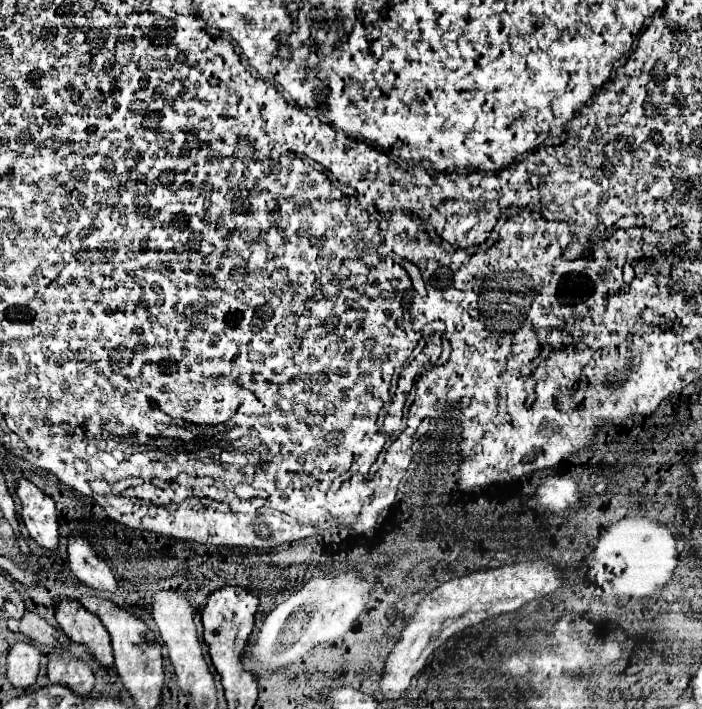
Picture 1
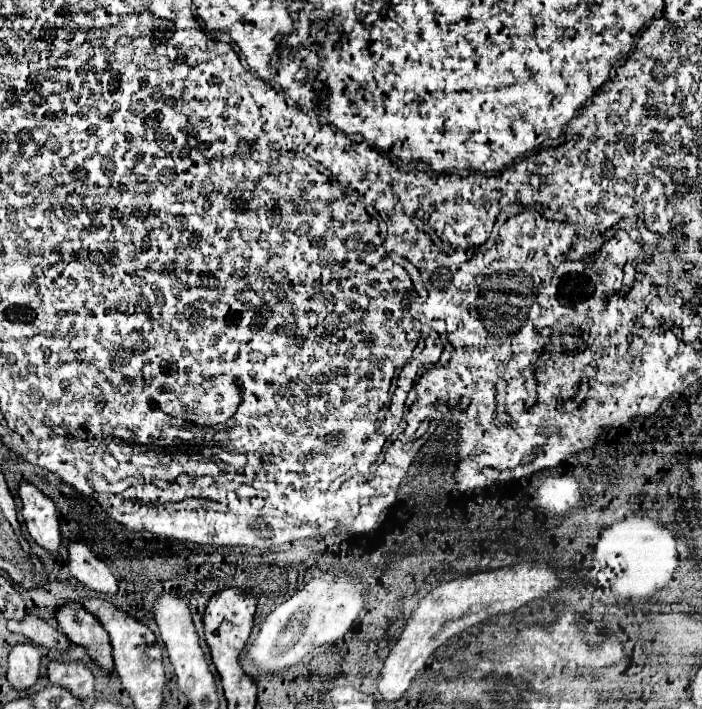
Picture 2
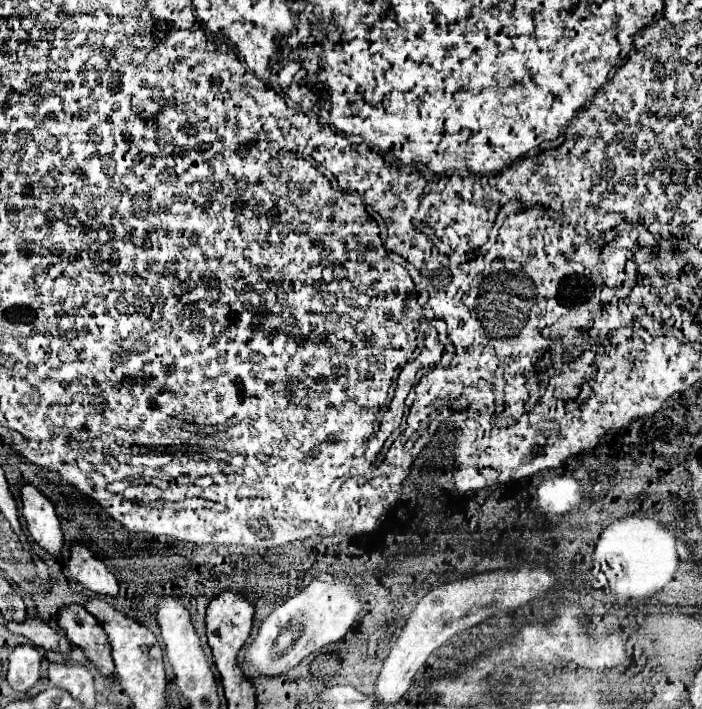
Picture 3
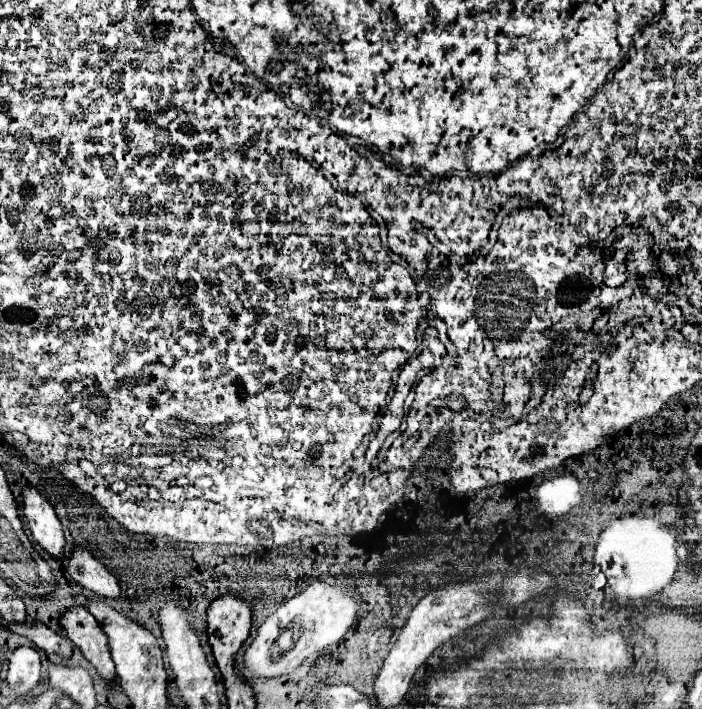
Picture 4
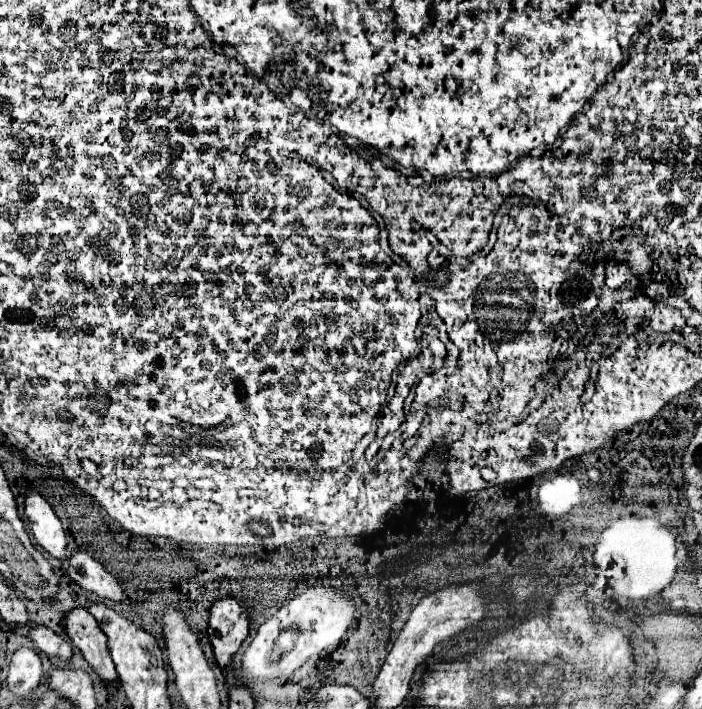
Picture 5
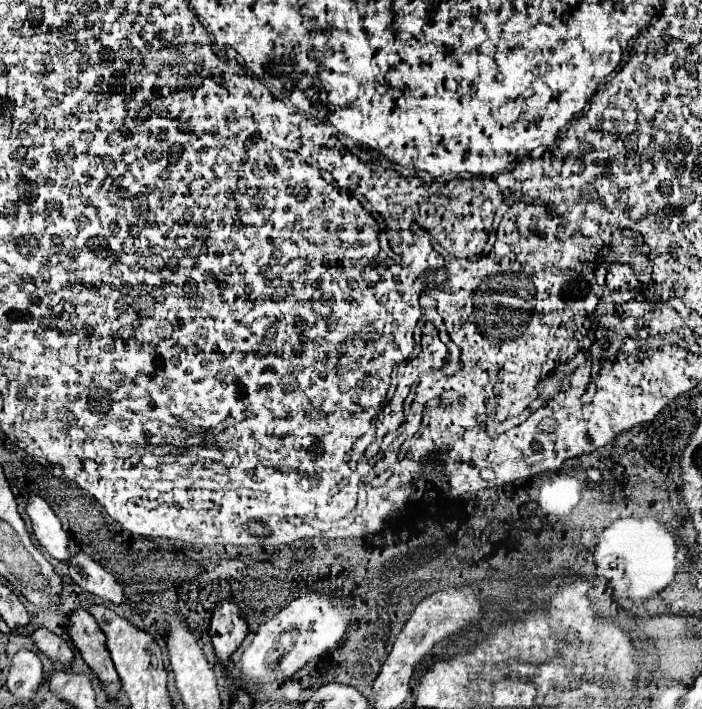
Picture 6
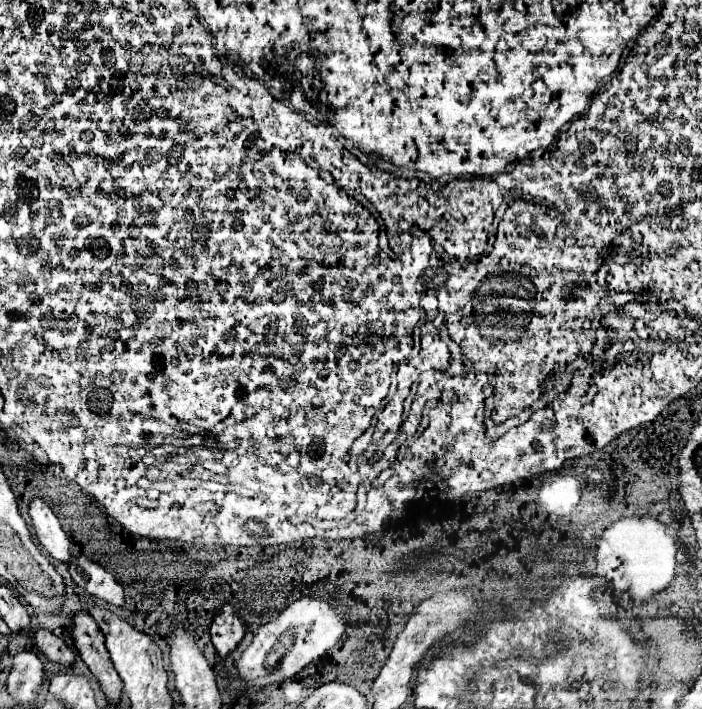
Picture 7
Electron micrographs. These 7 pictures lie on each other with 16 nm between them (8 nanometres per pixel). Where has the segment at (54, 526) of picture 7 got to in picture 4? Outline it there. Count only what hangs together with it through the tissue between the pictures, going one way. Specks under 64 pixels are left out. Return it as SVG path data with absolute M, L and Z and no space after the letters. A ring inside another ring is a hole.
M24 488L24 516L28 520L34 540L54 558L64 558L64 530L62 524L50 506L50 502L40 496L34 488Z

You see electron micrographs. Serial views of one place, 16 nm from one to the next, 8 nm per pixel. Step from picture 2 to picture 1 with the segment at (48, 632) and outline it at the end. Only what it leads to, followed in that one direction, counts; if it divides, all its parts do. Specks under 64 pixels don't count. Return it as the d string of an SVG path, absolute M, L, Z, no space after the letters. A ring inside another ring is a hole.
M28 610L22 620L8 620L8 630L20 632L30 640L44 644L48 648L66 648L70 644L70 638L62 630L50 626L44 618L40 618L32 610Z

